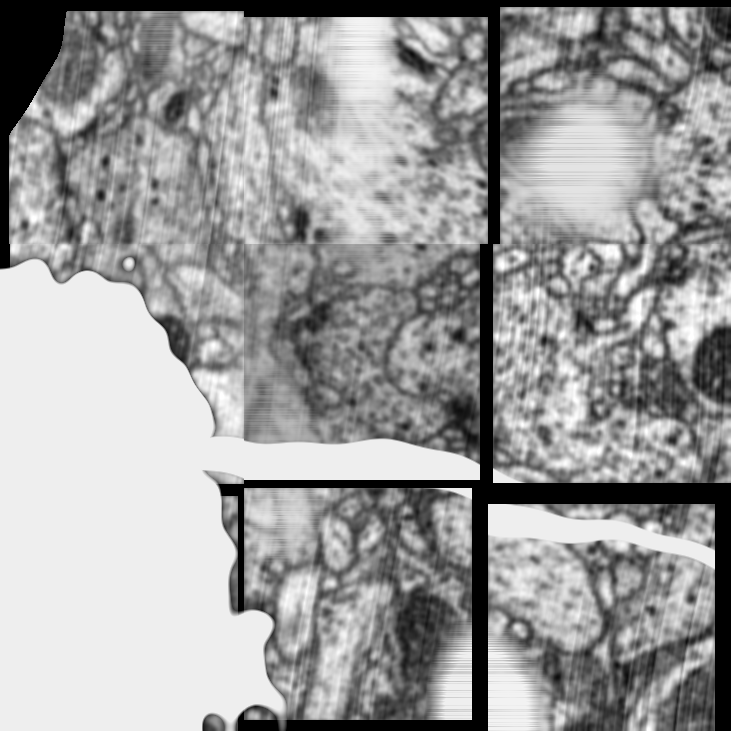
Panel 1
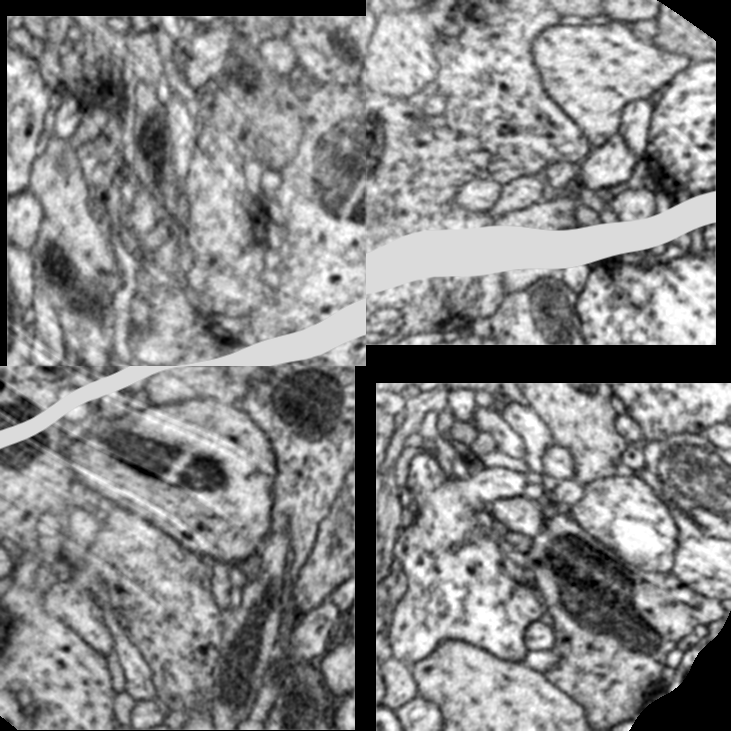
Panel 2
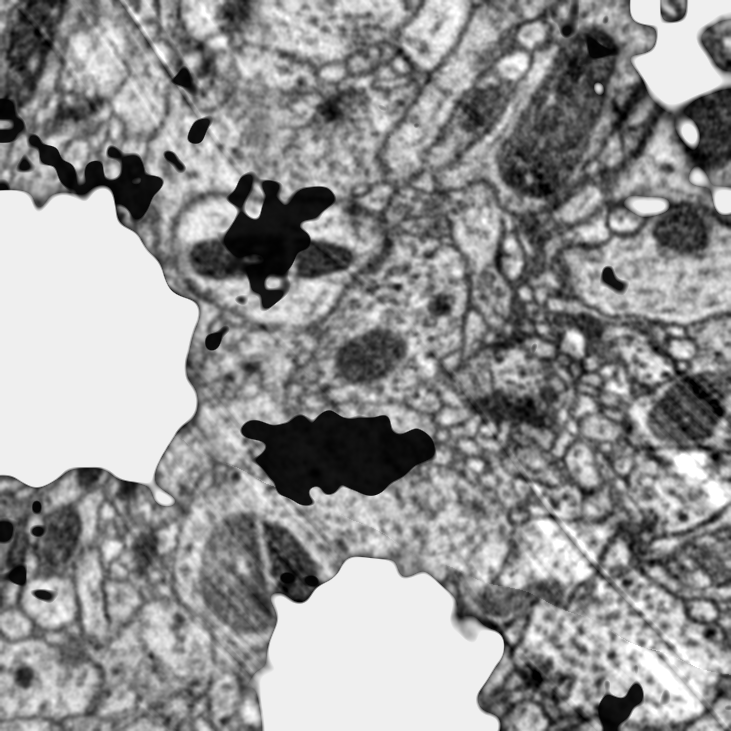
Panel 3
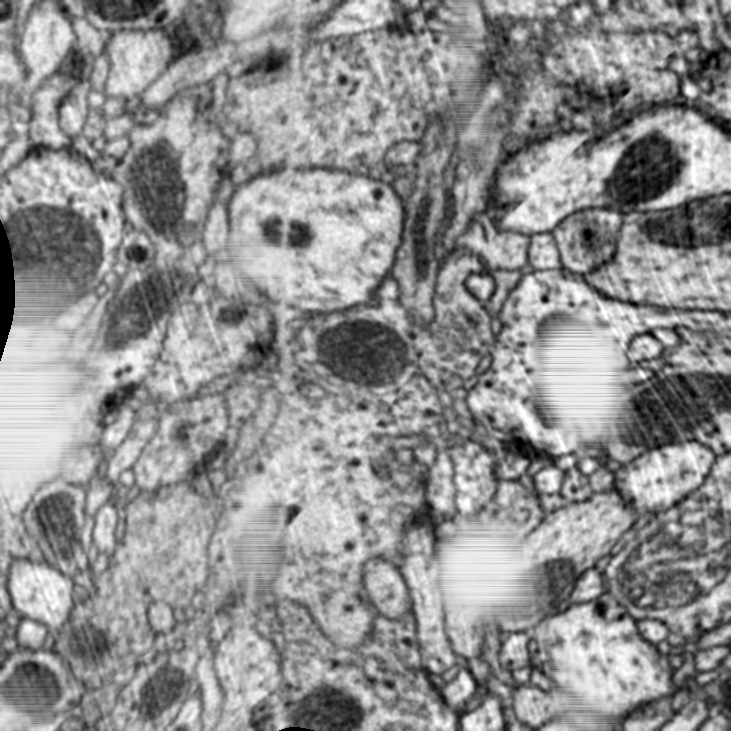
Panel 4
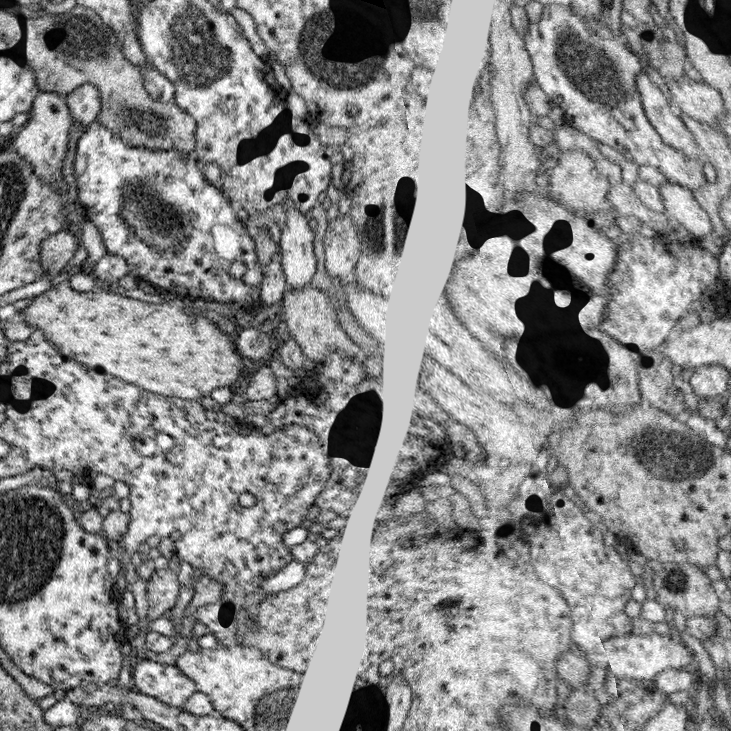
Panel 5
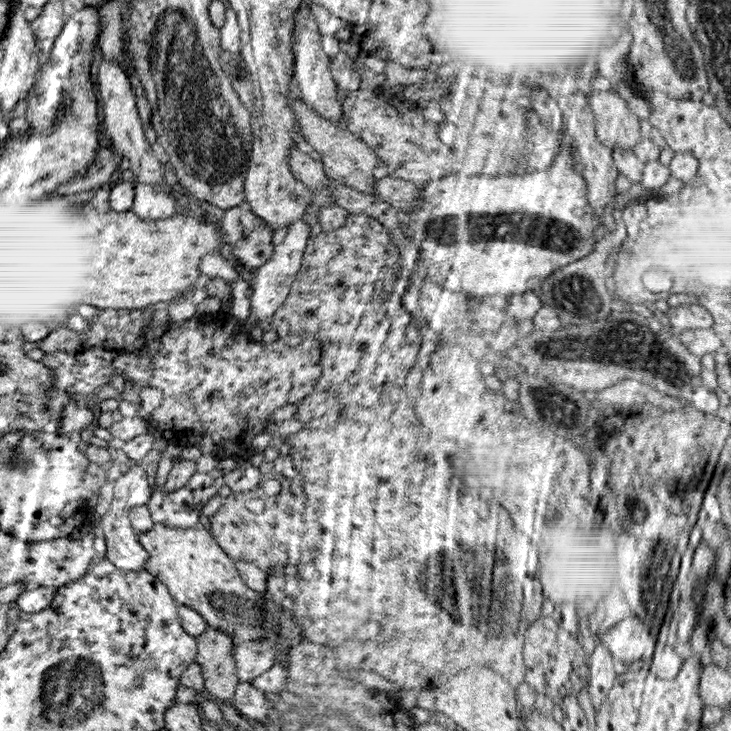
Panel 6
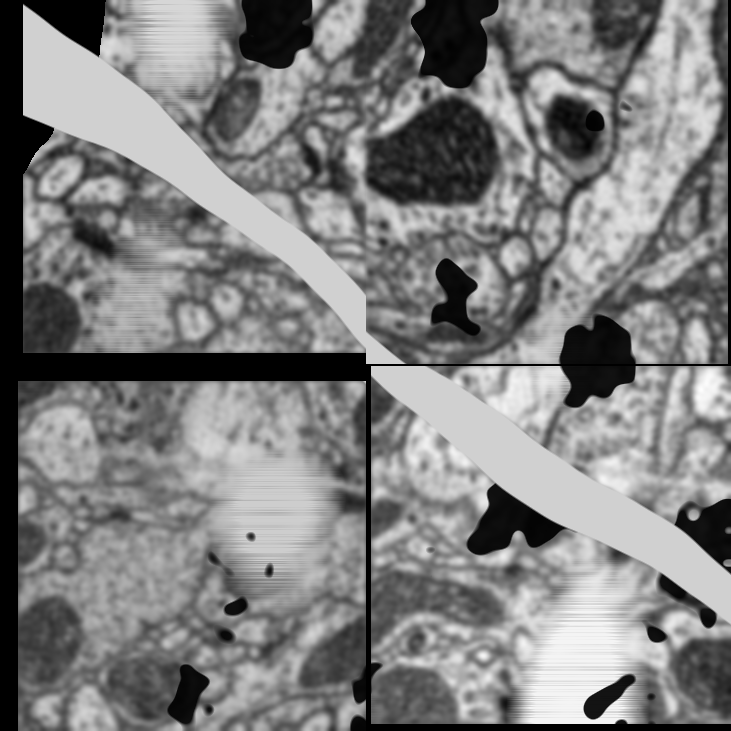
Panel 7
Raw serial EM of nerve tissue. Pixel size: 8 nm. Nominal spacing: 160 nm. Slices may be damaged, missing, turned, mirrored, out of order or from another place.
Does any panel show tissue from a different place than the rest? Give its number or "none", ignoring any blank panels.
none

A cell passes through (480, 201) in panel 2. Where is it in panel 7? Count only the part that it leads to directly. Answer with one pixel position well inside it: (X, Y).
(195, 322)

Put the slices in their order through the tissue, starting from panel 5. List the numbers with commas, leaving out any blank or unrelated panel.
5, 1, 6, 3, 2, 4, 7

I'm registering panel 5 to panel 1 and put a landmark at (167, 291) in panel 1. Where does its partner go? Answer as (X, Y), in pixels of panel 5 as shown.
(606, 410)

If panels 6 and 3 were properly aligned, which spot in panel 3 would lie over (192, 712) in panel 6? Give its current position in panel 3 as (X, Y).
(517, 720)

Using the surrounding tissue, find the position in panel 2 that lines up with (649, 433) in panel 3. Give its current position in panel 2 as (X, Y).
(571, 546)

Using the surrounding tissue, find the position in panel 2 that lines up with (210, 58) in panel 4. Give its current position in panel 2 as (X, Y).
(7, 543)

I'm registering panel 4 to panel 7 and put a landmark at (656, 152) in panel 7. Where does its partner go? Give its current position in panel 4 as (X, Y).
(602, 165)

